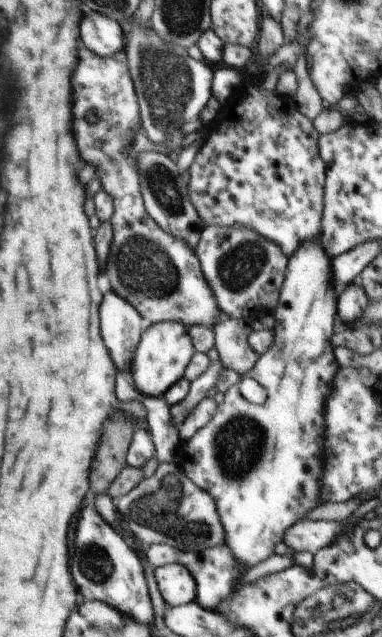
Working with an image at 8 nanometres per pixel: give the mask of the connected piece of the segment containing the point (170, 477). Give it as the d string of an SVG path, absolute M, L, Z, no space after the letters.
M162 462L149 478L144 478L136 488L124 496L113 499L116 512L128 522L130 532L142 544L165 543L182 551L202 552L205 547L220 546L226 538L224 526L220 522L216 502L206 490L196 486L175 462Z

